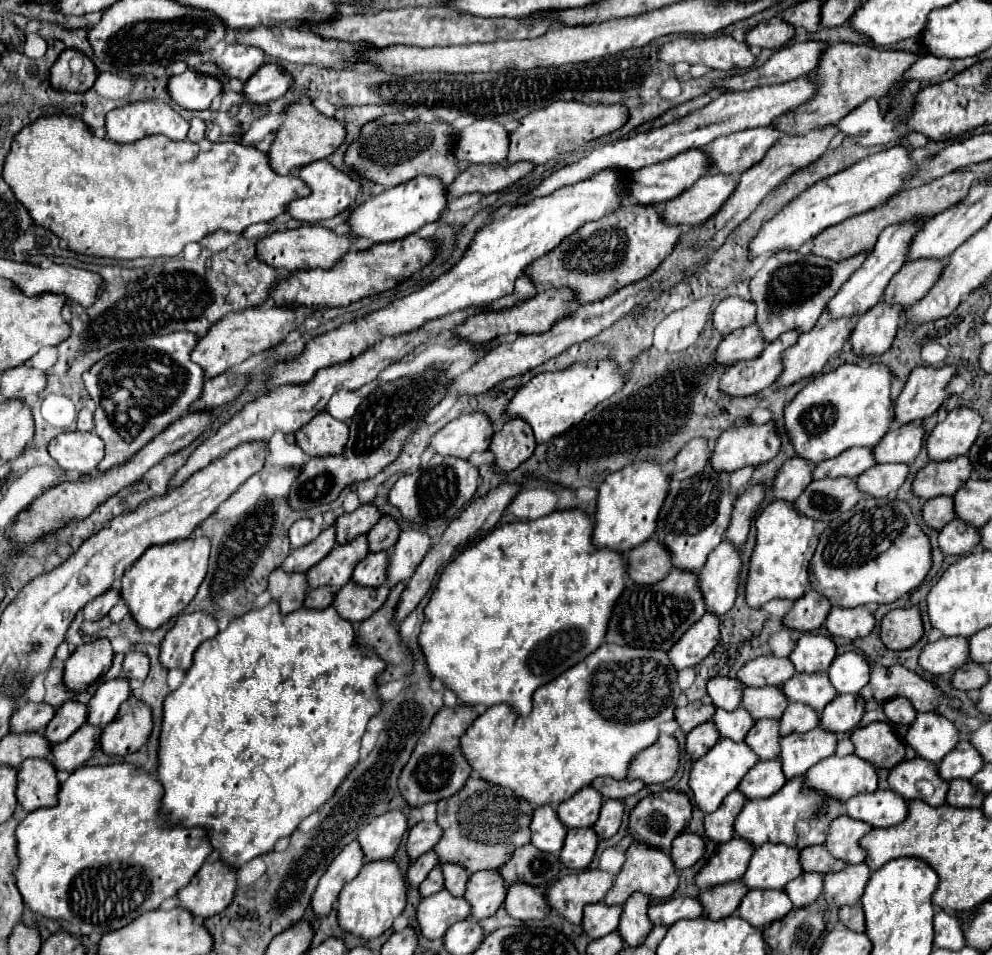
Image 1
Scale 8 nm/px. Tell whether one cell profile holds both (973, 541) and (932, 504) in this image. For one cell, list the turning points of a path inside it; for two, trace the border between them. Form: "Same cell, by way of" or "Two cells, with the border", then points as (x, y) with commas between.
Two cells, with the border (940, 532), (948, 523), (957, 518)

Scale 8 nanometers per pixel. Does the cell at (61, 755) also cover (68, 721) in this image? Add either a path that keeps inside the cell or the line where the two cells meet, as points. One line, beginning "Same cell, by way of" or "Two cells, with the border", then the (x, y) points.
Two cells, with the border (53, 744), (65, 741), (66, 739), (68, 739), (70, 735), (73, 735), (76, 731), (78, 731), (78, 729), (82, 725), (85, 725), (87, 722)

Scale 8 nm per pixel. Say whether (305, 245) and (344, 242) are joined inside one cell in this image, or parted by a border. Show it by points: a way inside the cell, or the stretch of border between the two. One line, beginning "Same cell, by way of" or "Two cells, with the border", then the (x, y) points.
Same cell, by way of (324, 245)

